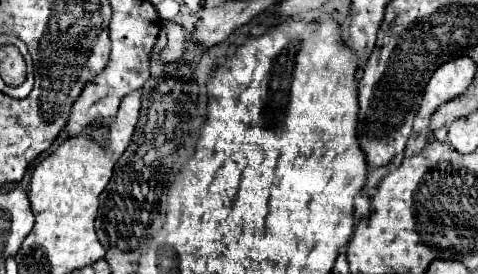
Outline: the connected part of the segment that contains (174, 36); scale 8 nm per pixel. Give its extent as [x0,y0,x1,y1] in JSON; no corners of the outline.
[161,20,189,62]

